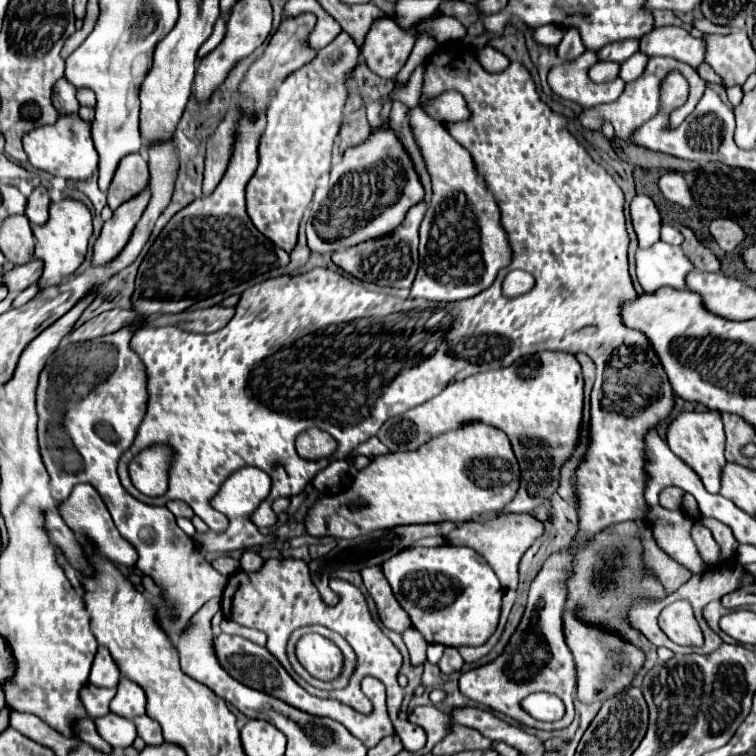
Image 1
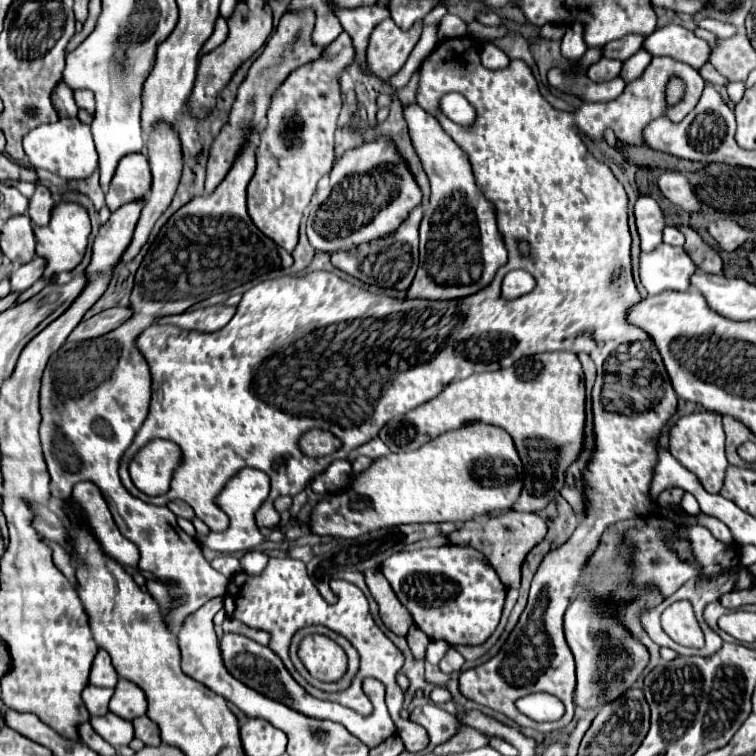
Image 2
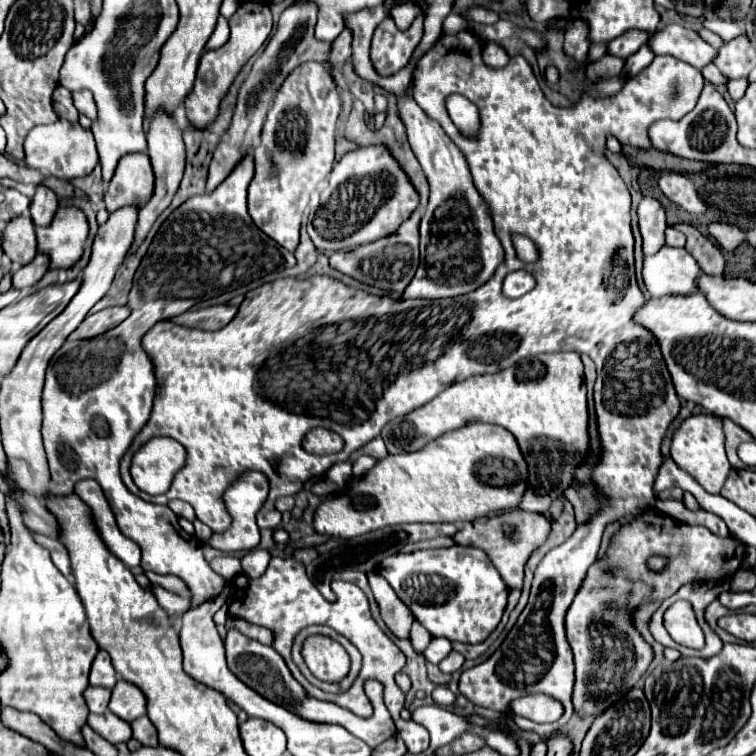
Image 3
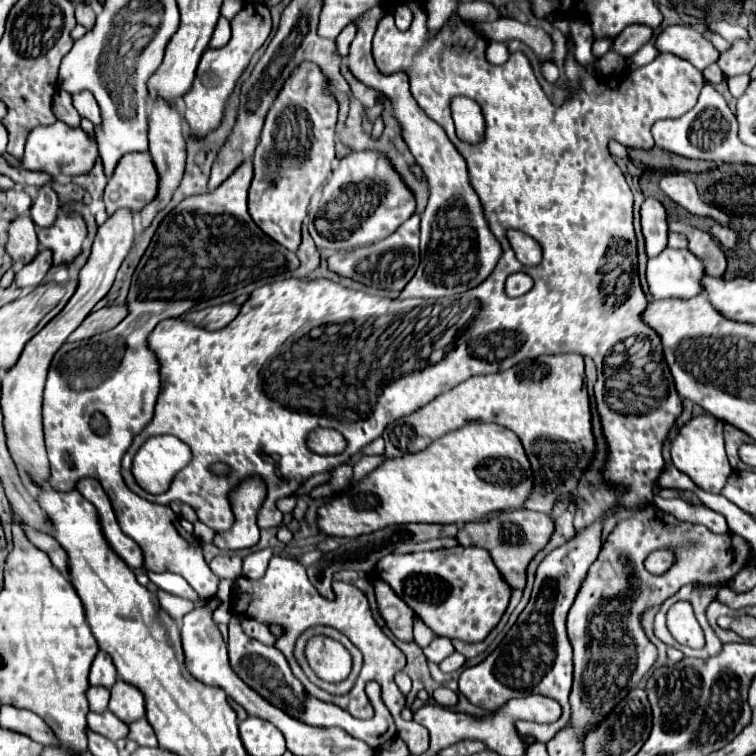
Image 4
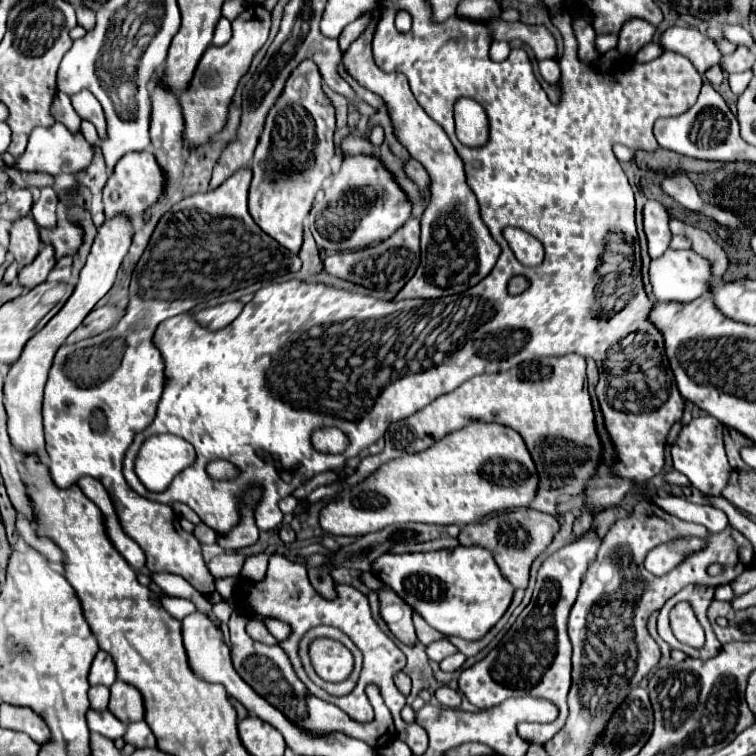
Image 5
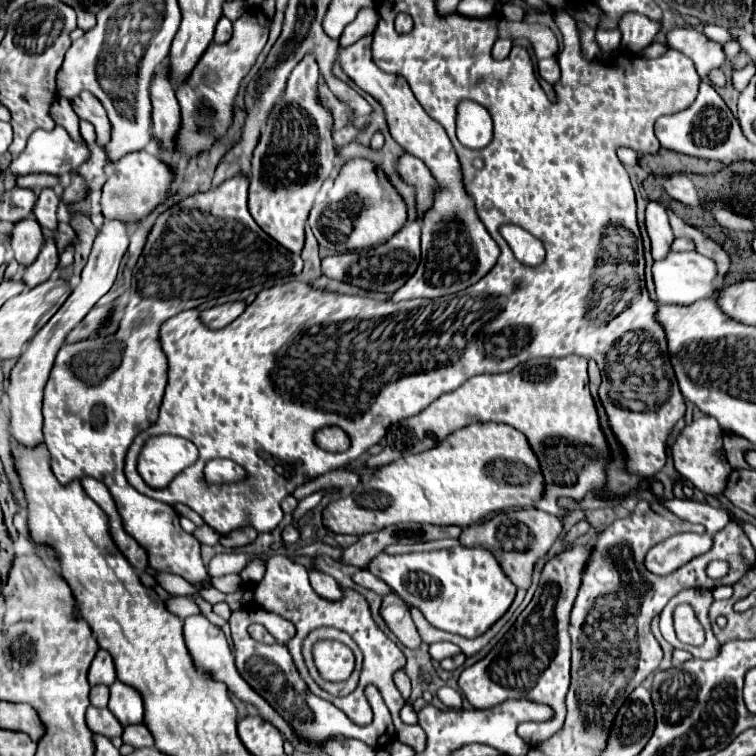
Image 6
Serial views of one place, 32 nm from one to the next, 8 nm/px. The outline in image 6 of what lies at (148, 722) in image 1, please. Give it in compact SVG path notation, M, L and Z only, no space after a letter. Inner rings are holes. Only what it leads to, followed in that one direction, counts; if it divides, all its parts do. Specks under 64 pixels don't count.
M130 724L124 728L122 734L124 744L130 744L134 748L144 748L144 746L154 746L154 736L150 734L150 730L146 728L146 724Z

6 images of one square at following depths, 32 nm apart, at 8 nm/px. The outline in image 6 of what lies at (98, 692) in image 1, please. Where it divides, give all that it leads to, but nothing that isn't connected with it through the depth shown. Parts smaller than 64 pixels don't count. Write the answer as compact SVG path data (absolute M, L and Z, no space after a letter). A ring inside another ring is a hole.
M94 686L90 690L90 702L96 708L106 708L106 704L108 704L108 688L106 686Z

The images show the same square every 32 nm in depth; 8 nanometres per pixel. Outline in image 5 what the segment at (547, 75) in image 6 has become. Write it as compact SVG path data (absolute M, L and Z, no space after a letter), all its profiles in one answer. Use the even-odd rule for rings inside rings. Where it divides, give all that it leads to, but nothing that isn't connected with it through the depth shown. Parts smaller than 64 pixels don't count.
M545 59L539 62L540 74L546 78L546 82L558 82L560 80L560 66L555 59Z

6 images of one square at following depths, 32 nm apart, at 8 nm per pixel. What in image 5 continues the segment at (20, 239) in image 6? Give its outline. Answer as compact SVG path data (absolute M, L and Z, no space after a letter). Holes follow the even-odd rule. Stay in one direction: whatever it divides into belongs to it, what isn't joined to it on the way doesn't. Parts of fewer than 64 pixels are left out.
M22 216L20 220L12 222L8 252L14 256L18 266L26 266L38 256L40 236L38 236L38 226L30 216Z

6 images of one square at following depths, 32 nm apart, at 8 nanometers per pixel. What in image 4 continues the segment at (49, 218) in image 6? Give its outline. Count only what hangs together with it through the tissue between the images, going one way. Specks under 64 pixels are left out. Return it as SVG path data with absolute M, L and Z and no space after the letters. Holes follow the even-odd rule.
M44 186L38 190L38 196L32 202L30 214L32 214L32 220L36 222L36 226L50 226L56 220L58 196L50 186Z

